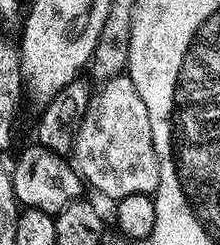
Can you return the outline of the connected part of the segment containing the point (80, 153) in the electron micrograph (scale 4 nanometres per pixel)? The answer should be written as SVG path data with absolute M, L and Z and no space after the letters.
M128 73L100 83L101 90L89 99L89 107L79 124L77 139L71 155L75 169L110 200L136 194L156 195L159 188L159 160L151 140L151 116L143 96L135 92Z

